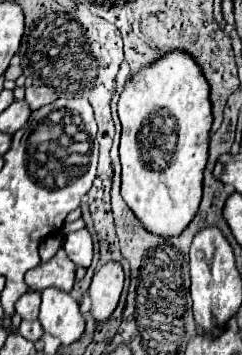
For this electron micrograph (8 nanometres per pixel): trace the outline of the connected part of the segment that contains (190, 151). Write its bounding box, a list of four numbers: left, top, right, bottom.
[119,52,213,240]

